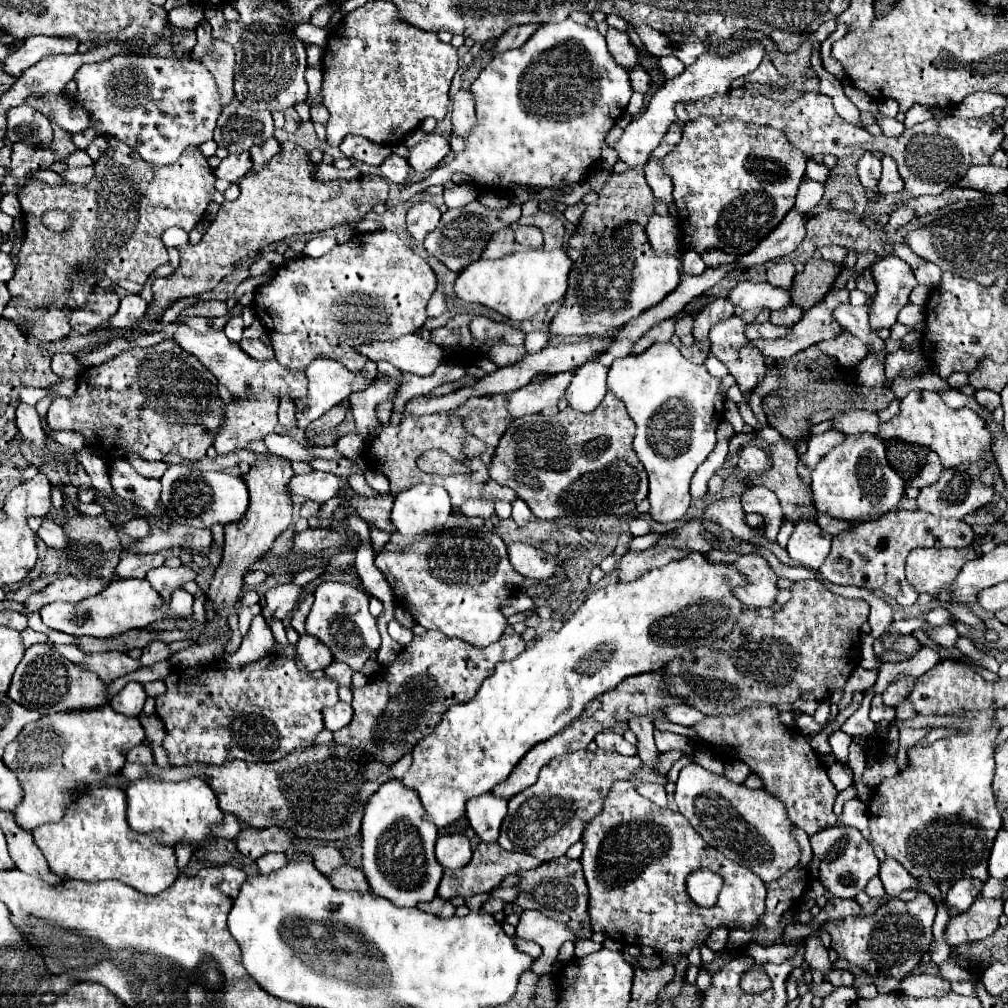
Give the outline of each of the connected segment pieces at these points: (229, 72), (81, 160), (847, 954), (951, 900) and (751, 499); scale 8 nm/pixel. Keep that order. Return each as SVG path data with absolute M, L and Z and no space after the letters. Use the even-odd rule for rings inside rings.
M213 38L209 52L201 58L205 68L215 78L219 96L221 96L221 108L225 108L233 98L233 66L235 66L235 52L231 44L225 44L223 40Z
M79 150L79 152L75 152L73 156L67 156L63 162L65 162L69 168L75 168L75 166L91 166L91 164L93 164L93 160L87 156L85 150Z
M917 892L917 896L909 902L891 900L881 906L873 916L865 918L843 918L837 922L823 924L823 930L831 934L831 948L839 954L841 960L859 966L871 976L883 974L903 980L913 972L913 968L921 962L923 954L931 948L931 926L935 920L935 902L927 892Z
M963 878L959 882L955 882L945 898L945 904L949 906L949 916L957 916L961 912L967 912L969 906L973 904L973 900L981 894L983 882L975 880L975 878Z
M751 486L743 492L743 498L745 498L745 512L757 512L757 514L763 514L765 518L765 536L767 540L777 540L777 532L783 524L783 518L781 518L781 506L779 506L779 500L777 496L763 488L763 486Z

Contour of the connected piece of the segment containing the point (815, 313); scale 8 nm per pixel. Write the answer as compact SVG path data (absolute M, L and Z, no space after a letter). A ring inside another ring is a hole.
M843 288L839 292L829 292L819 304L809 308L803 318L789 328L789 336L777 338L777 340L751 340L749 344L755 346L765 358L771 360L787 360L793 354L819 344L821 340L835 338L841 334L841 326L831 316L831 312L837 308L837 304L849 302L849 292Z

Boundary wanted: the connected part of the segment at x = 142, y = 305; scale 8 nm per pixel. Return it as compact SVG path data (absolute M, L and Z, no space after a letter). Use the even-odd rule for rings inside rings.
M127 294L127 296L121 300L121 306L119 306L117 314L109 320L107 326L119 328L119 330L131 328L139 318L145 316L147 308L149 308L149 304L147 304L139 294Z

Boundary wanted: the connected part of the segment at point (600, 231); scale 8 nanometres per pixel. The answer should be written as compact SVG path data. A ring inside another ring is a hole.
M643 168L627 170L623 174L611 174L607 184L599 192L599 200L585 208L579 224L575 226L575 230L569 238L569 246L585 248L595 240L595 236L597 238L603 236L607 228L613 230L613 228L623 226L627 222L639 222L645 226L651 214L653 214L653 194L651 194L651 188L643 176Z

